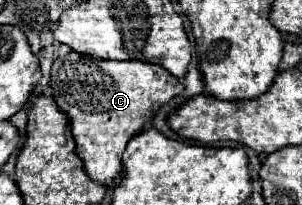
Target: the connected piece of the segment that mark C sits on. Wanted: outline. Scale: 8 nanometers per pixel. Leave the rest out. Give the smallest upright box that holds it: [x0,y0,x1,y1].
[51,52,185,186]

